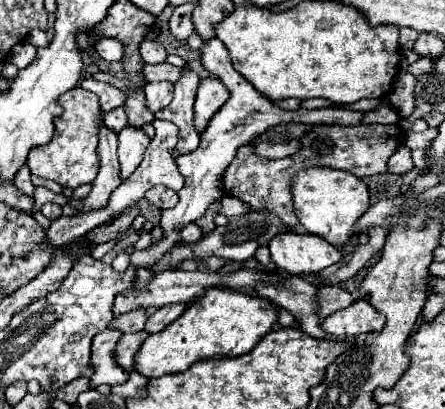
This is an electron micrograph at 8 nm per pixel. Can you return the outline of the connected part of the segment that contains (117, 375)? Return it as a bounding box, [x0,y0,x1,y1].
[90,327,128,389]

